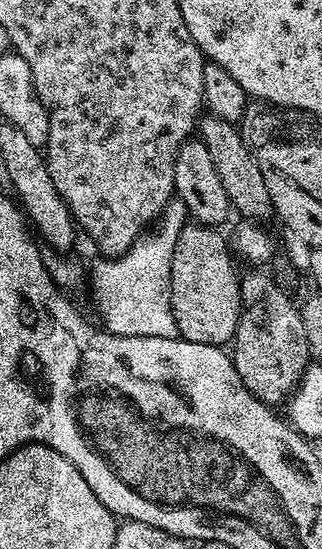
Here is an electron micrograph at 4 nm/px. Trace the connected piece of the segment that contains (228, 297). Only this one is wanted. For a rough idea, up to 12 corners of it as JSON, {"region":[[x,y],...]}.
{"region":[[183,225],[170,303],[181,338],[225,348],[243,305],[227,236]]}

